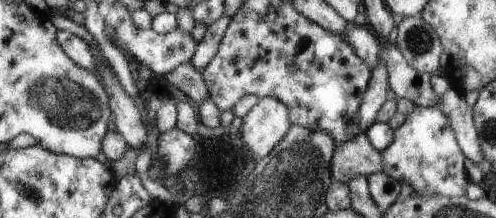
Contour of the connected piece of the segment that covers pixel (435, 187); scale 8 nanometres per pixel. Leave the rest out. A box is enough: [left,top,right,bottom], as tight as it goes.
[380,105,469,197]

